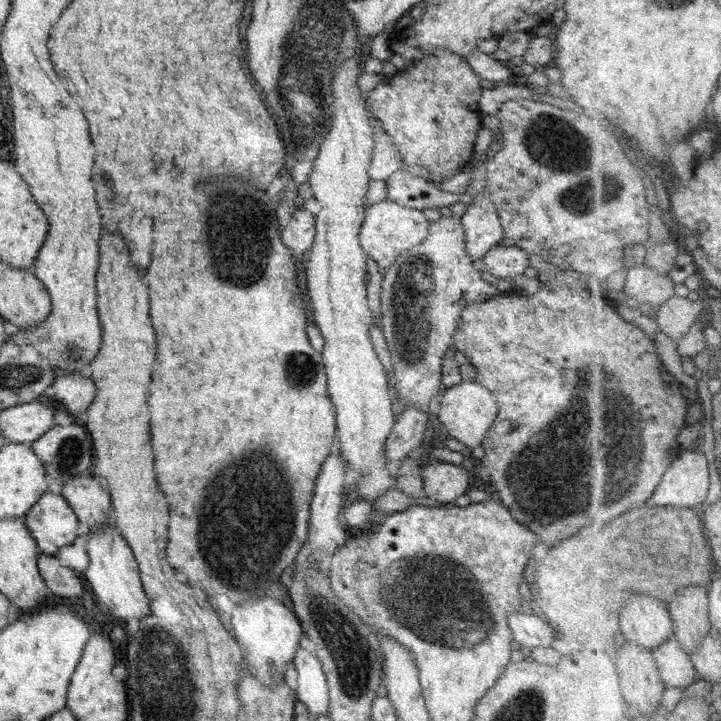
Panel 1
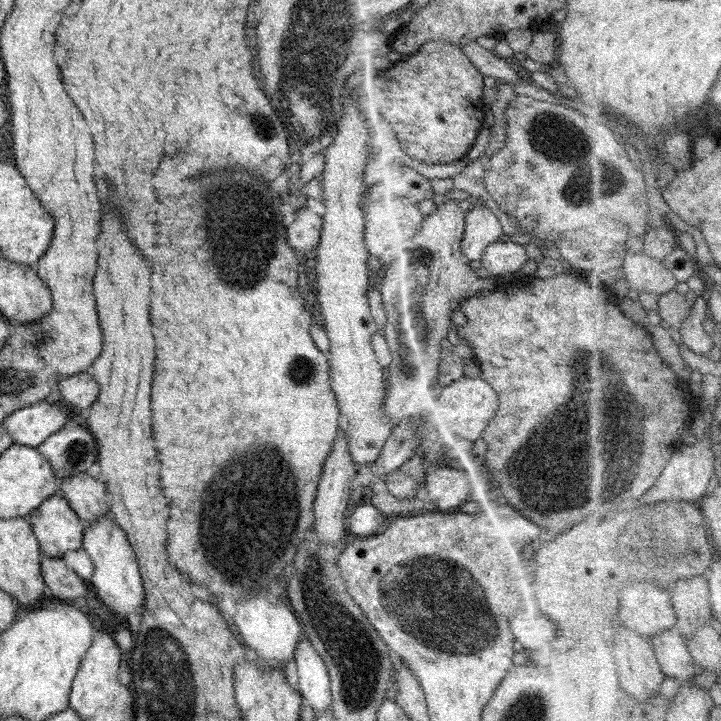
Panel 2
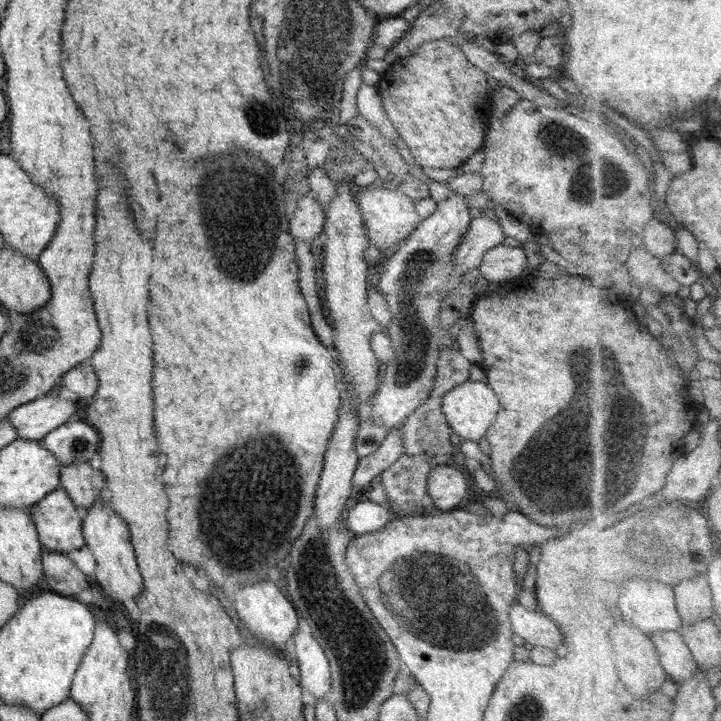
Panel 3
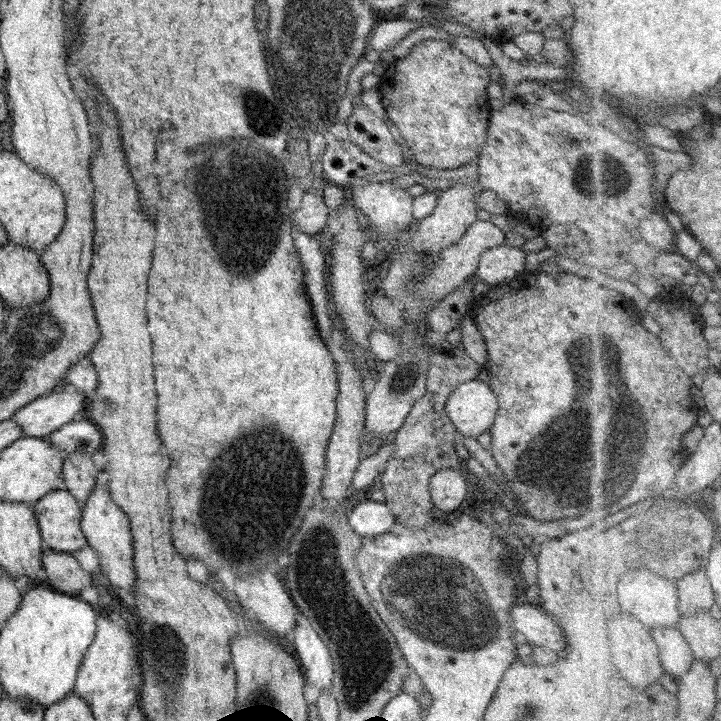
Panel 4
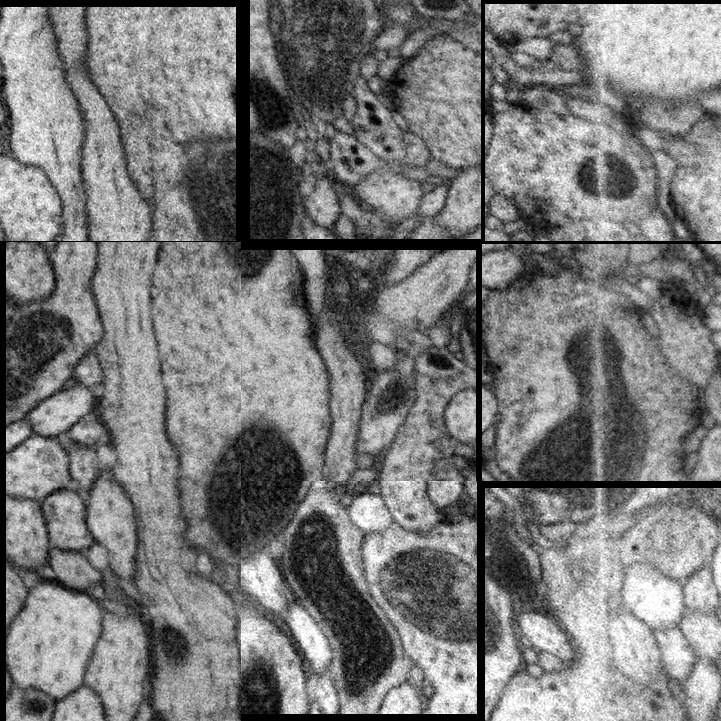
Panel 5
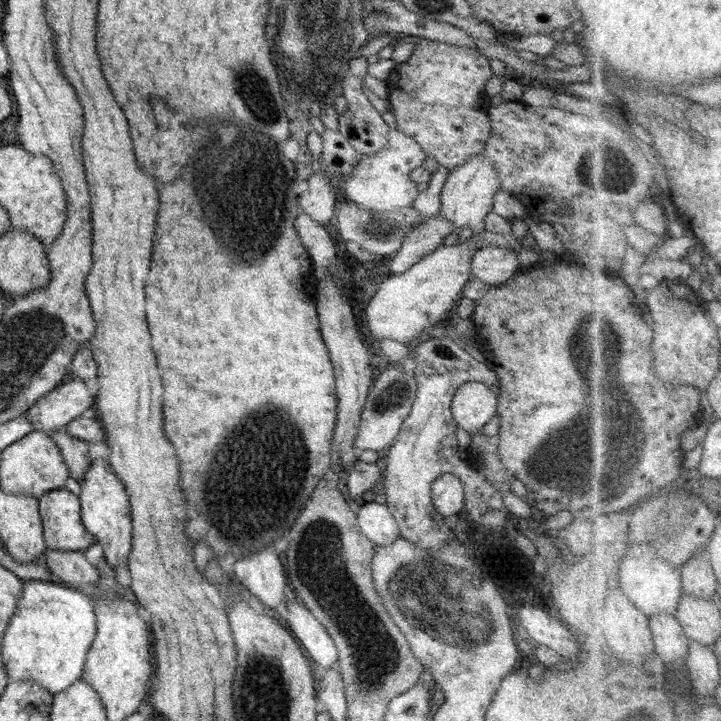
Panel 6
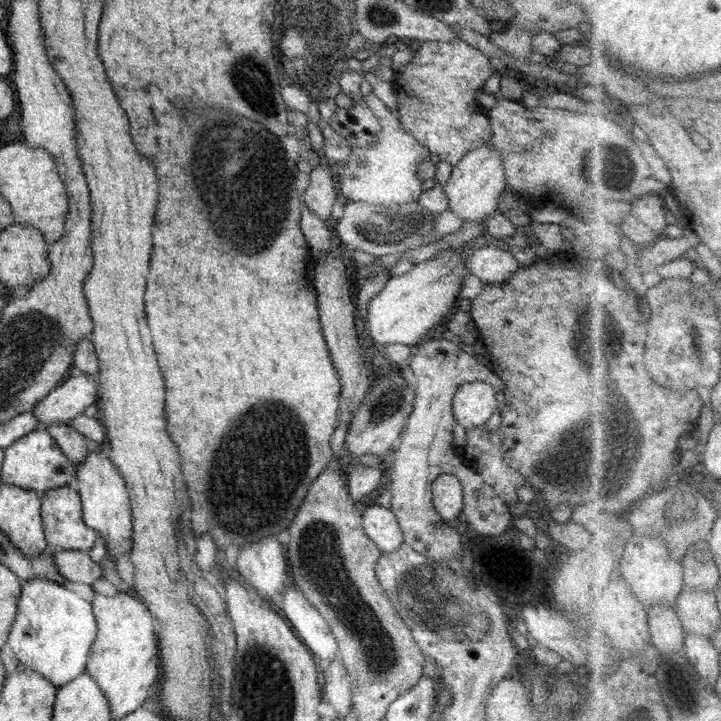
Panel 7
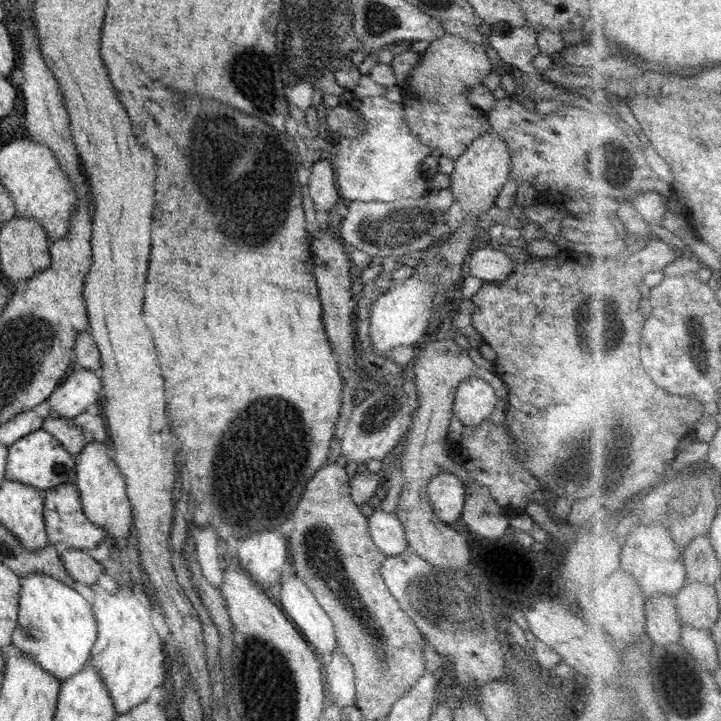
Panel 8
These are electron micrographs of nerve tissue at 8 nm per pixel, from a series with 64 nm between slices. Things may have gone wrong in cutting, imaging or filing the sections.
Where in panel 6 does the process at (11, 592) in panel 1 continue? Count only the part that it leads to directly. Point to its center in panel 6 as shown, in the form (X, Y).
(17, 520)

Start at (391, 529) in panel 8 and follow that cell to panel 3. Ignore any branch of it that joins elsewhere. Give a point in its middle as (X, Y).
(365, 518)

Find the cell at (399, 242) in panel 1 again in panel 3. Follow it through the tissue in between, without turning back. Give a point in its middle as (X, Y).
(390, 217)

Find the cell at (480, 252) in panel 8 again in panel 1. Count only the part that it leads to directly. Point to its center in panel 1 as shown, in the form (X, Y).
(509, 260)

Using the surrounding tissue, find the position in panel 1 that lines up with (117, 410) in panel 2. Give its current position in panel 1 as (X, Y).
(116, 406)

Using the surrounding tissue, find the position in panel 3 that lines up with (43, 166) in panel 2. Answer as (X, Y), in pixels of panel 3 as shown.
(42, 162)

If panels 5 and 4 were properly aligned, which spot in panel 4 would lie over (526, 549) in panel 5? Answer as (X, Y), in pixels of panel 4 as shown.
(522, 543)

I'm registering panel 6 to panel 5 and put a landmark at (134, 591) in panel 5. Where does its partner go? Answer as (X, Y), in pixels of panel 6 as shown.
(128, 591)

